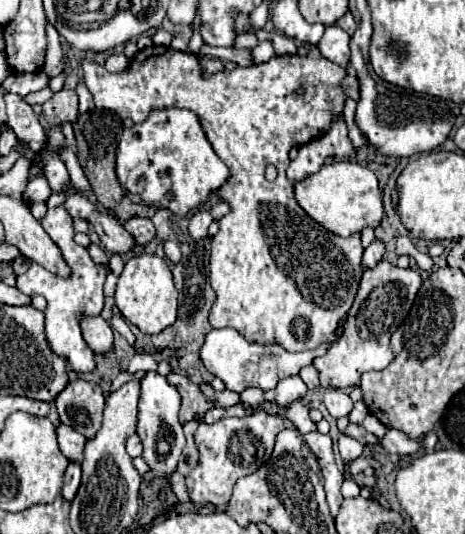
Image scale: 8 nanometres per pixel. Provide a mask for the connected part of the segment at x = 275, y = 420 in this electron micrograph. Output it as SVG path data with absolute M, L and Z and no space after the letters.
M259 409L245 417L223 417L211 425L199 423L199 429L195 431L199 463L185 479L191 501L211 503L217 509L225 509L237 479L255 473L271 457L275 437L283 427L281 415L271 415Z

